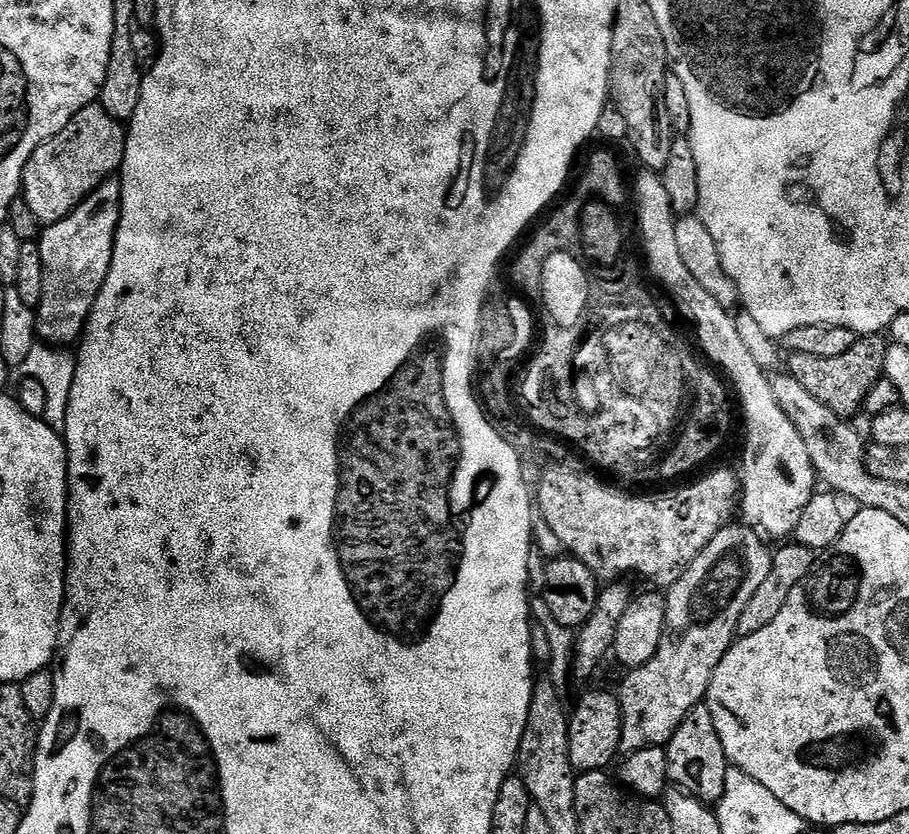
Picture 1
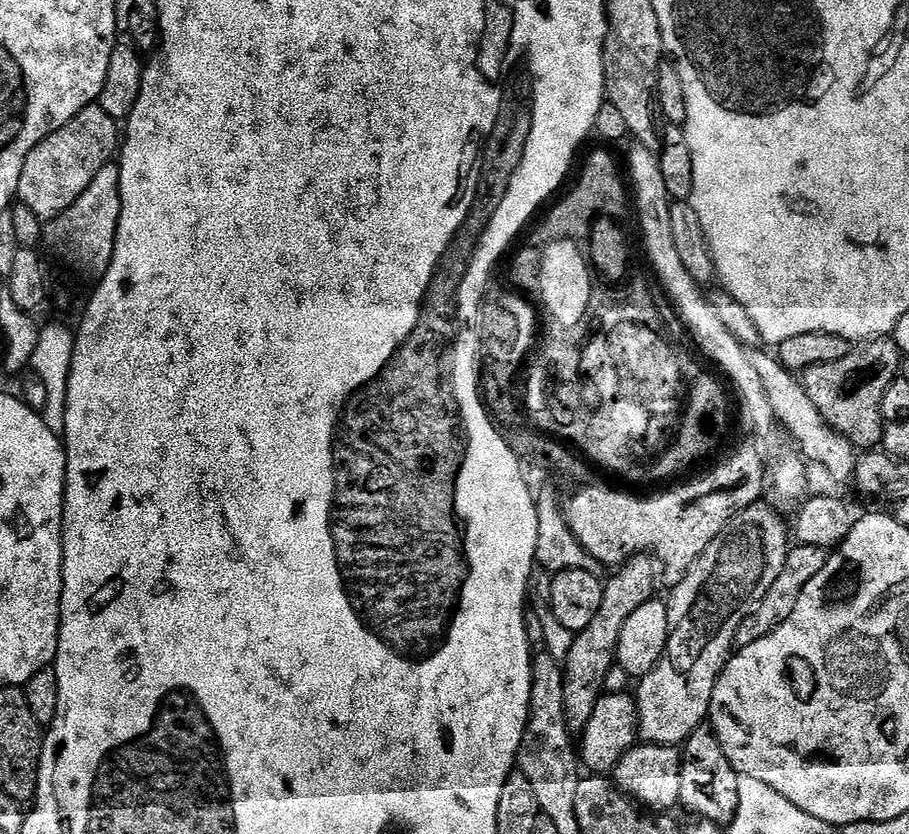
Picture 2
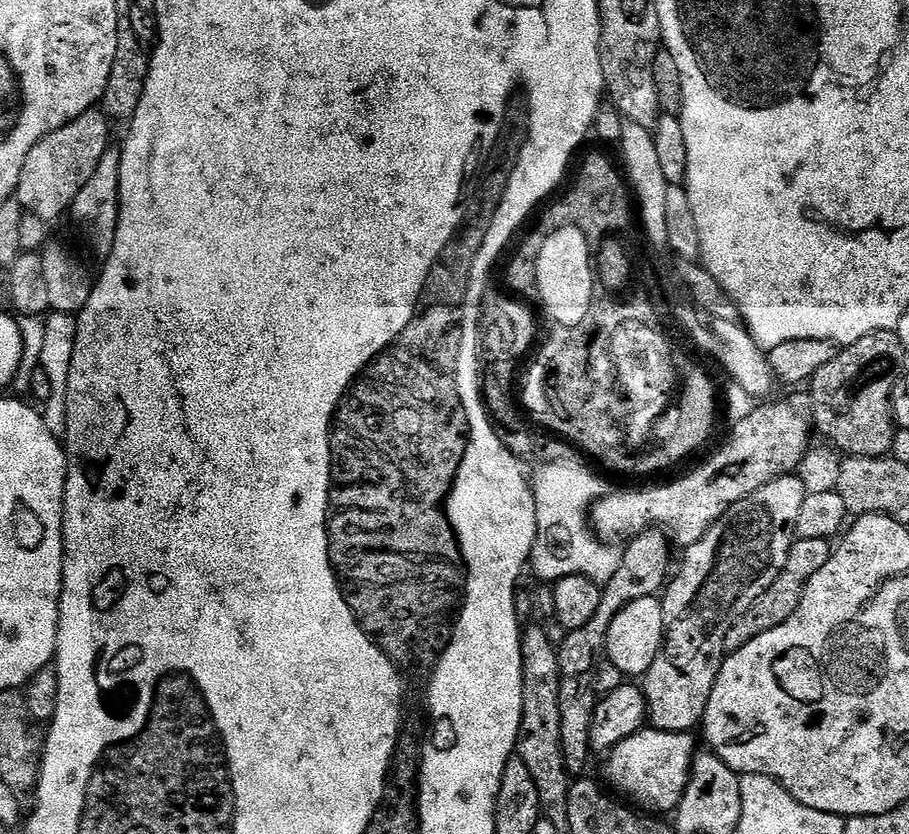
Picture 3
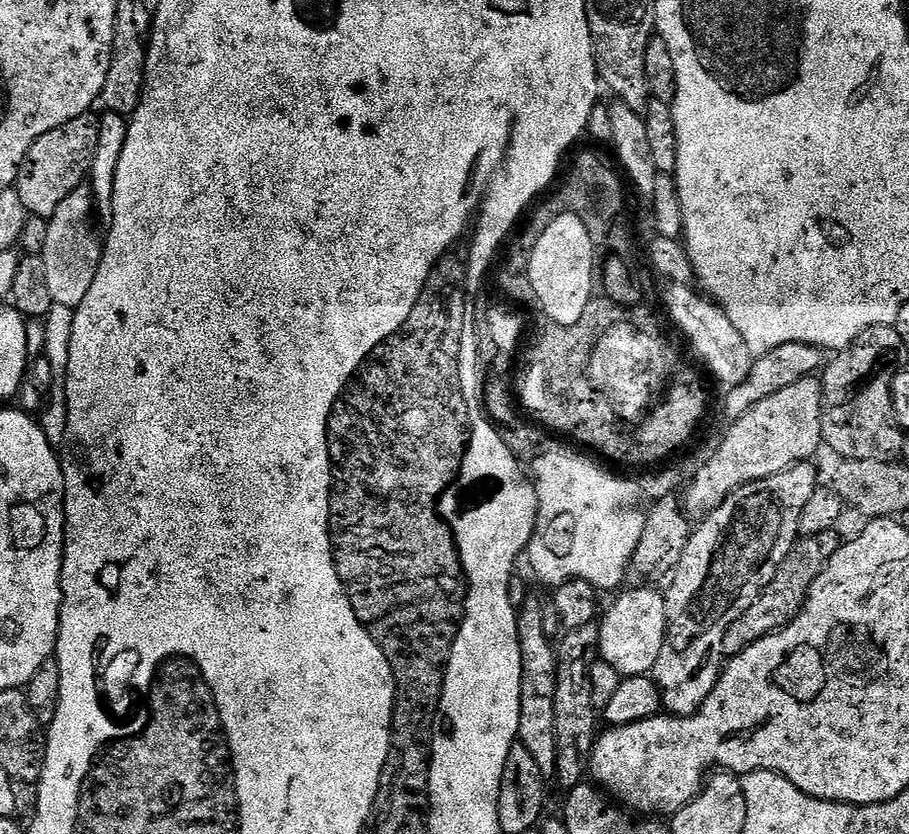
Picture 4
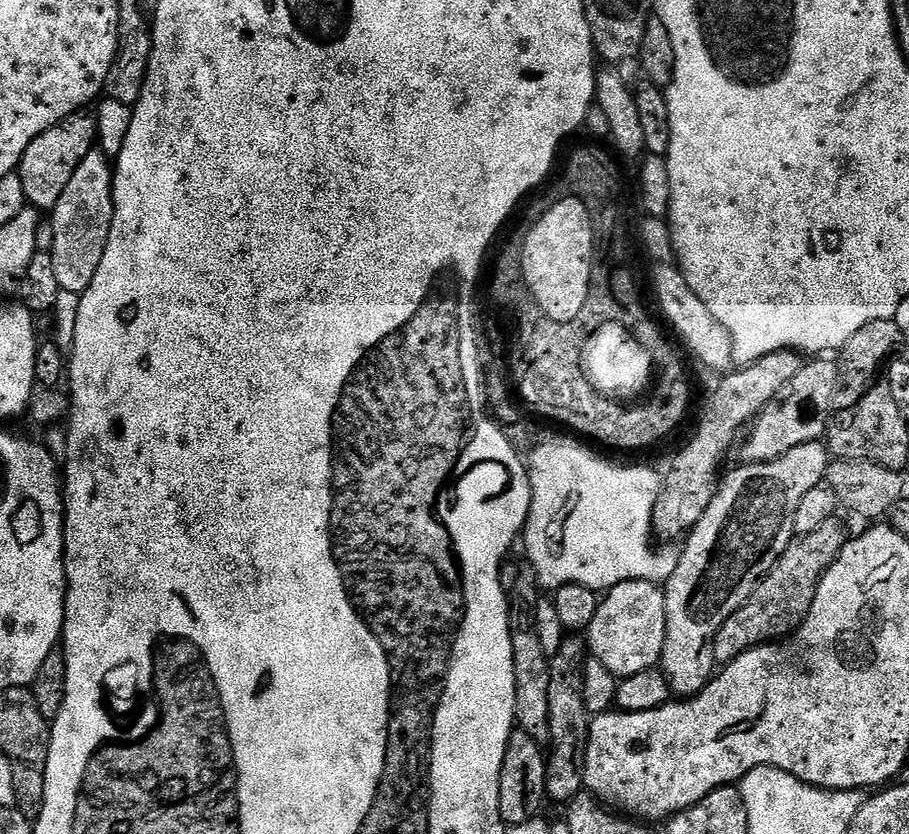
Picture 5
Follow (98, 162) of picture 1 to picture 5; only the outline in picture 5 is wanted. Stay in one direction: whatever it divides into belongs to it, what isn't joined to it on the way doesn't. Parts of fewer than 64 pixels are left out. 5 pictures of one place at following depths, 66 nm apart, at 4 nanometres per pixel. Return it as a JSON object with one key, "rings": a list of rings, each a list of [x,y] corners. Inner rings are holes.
{"rings":[[[92,114],[68,116],[50,130],[38,134],[38,138],[34,138],[30,146],[26,146],[26,154],[20,159],[18,169],[25,201],[31,207],[33,204],[36,208],[52,209],[58,198],[62,198],[66,186],[70,186],[74,172],[82,166],[82,160],[97,147],[97,144],[96,117]]]}

